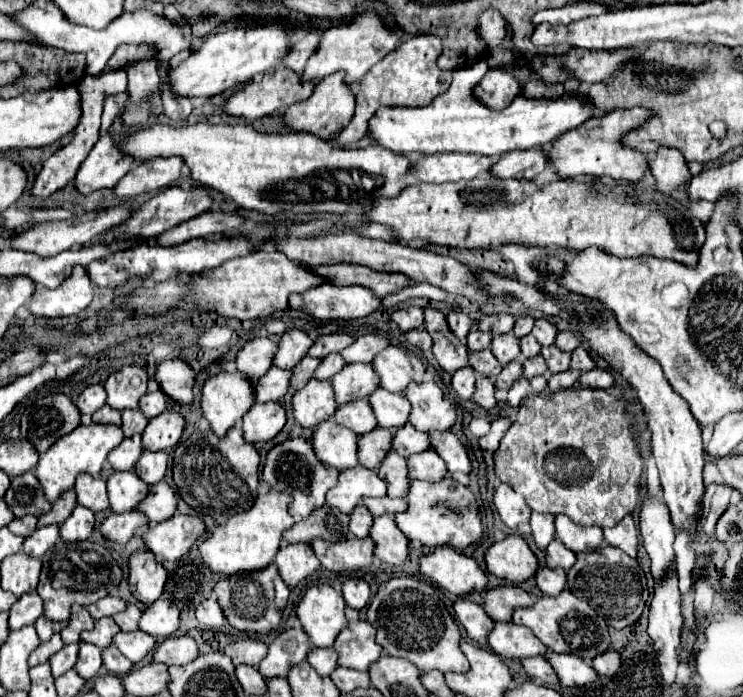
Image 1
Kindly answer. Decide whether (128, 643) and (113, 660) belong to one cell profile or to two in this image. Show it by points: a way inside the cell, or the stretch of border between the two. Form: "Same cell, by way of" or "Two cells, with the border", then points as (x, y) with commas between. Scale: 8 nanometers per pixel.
Two cells, with the border (113, 643), (116, 645), (116, 648), (118, 648), (118, 650), (120, 650), (120, 652), (133, 663)

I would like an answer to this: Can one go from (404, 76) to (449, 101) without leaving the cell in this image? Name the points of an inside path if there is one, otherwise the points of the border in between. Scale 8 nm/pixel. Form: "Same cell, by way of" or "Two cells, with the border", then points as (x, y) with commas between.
Two cells, with the border (367, 136), (369, 121), (382, 106), (428, 106), (434, 98), (448, 91), (452, 76)

